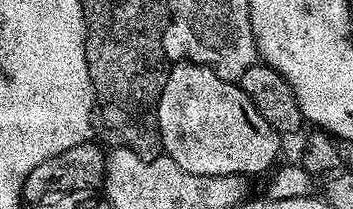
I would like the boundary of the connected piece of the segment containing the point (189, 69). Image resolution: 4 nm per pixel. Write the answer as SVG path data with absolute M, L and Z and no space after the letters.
M179 61L167 72L165 89L157 109L159 136L163 142L163 151L168 159L177 161L182 171L198 175L259 175L270 172L276 166L275 158L279 155L280 132L274 131L257 113L257 105L249 101L246 93L239 88L238 82L222 79L200 63Z

